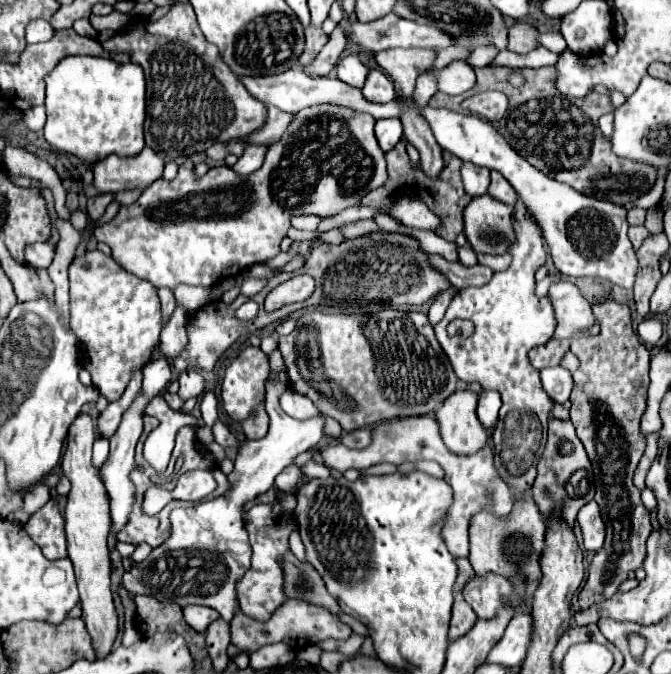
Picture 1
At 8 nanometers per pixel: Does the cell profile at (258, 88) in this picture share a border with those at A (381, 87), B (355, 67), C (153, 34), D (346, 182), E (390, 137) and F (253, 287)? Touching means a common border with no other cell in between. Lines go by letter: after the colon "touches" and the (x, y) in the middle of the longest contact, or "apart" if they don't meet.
A: touches (374, 101)
B: touches (347, 83)
C: touches (251, 93)
D: touches (338, 105)
E: touches (388, 117)
F: apart

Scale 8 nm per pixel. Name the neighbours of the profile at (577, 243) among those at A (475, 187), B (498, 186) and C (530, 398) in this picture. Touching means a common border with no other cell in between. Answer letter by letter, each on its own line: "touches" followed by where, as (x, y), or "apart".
A: touches (477, 165)
B: touches (507, 181)
C: touches (538, 223)

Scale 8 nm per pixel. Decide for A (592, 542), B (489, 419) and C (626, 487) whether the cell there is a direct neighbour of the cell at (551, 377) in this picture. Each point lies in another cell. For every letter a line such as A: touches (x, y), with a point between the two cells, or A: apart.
A: apart
B: apart
C: touches (572, 386)

